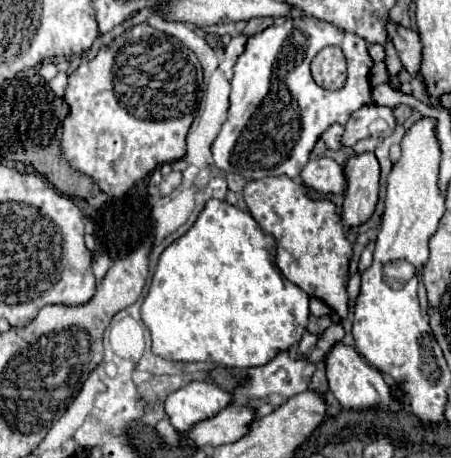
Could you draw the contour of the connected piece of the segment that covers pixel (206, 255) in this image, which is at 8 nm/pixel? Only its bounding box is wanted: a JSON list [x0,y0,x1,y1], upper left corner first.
[140,199,310,367]

